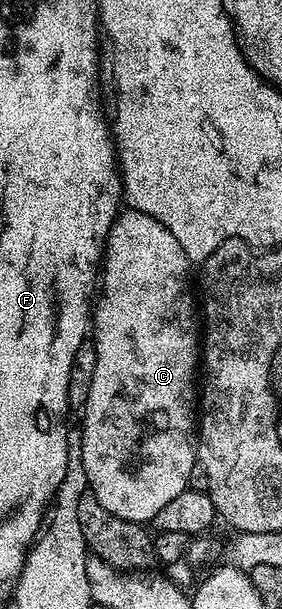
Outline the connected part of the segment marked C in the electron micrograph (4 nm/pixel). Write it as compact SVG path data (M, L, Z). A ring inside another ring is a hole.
M132 207L120 211L107 239L107 247L101 265L101 295L93 308L93 343L97 350L97 367L93 370L93 386L89 386L89 398L81 409L81 415L83 415L81 454L87 475L87 487L95 495L97 502L101 502L101 506L105 506L105 510L109 510L109 514L117 514L117 518L125 518L142 525L154 521L160 510L164 506L169 506L169 501L172 498L177 498L177 494L181 494L188 488L189 473L193 471L193 466L197 463L197 369L201 364L201 324L197 319L196 301L195 304L191 301L191 292L187 289L187 267L189 267L189 261L185 250L181 250L181 242L177 242L177 238L173 238L173 234L169 234L169 230L165 230L165 226L161 226L161 222L157 222L157 218L144 212L138 212L136 208ZM113 412L127 412L125 414L127 428L101 428L103 420L107 420L107 416ZM151 412L153 412L153 420L159 422L165 418L171 422L169 432L161 434L159 438L151 438L147 434L149 428L145 424L151 422ZM103 432L119 432L119 438L103 440L103 438L99 438L99 436L103 436Z

